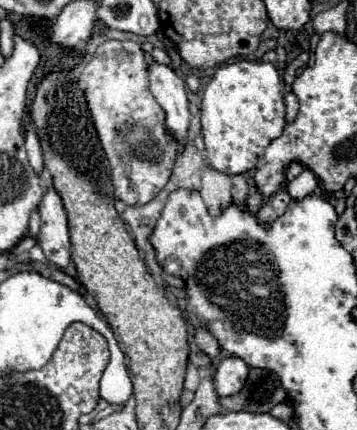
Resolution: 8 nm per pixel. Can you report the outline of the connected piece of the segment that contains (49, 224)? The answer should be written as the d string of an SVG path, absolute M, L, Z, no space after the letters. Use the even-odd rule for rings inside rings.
M48 190L38 208L42 218L40 228L40 248L48 262L58 268L66 268L70 264L70 236L68 236L68 220L64 212L64 204L56 190Z

